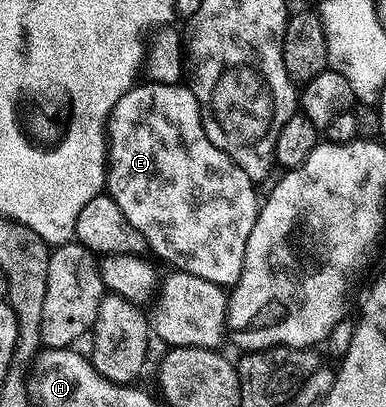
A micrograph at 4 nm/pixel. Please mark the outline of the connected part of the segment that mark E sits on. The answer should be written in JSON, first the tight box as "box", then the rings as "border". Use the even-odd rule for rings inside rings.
{"box":[107,84,258,287],"border":[[[134,84],[109,113],[107,126],[108,196],[119,203],[127,223],[143,235],[146,246],[174,270],[199,275],[222,287],[236,285],[243,271],[247,239],[257,222],[258,186],[211,139],[207,139],[201,108],[188,84]]]}

